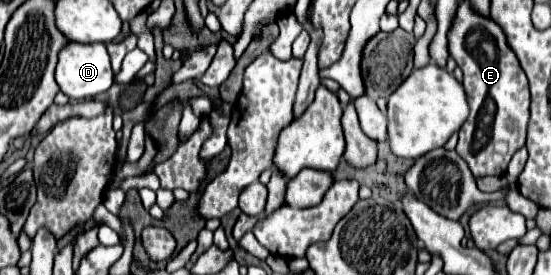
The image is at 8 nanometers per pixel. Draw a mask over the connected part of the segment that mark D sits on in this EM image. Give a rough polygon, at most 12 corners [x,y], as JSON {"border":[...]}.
{"border":[[69,42],[55,80],[73,100],[107,92],[105,44]]}

